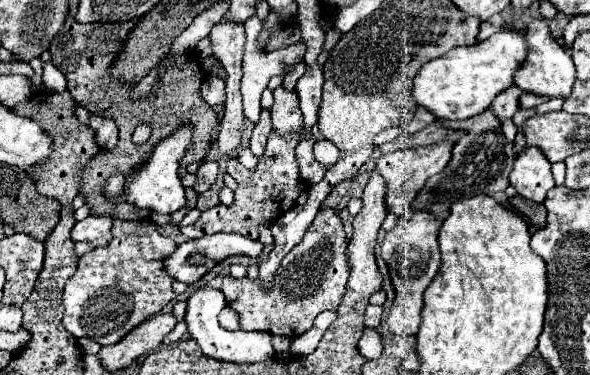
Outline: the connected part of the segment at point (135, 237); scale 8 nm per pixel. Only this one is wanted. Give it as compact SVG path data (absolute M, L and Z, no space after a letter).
M112 218L112 240L108 246L94 248L88 254L84 254L78 260L78 268L74 276L66 282L64 288L64 316L62 324L64 328L76 336L76 338L90 338L98 344L116 344L120 342L132 328L142 324L144 320L152 318L158 314L176 294L172 292L172 278L162 272L162 260L174 252L176 244L158 234L156 222L144 218L144 220L122 220L122 218Z

